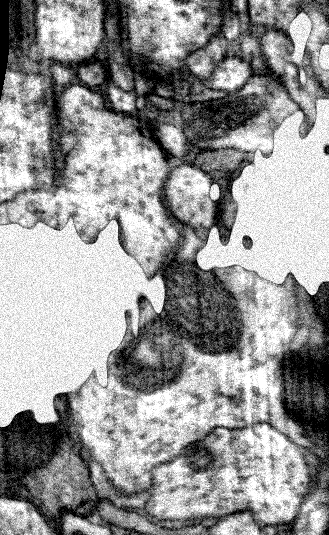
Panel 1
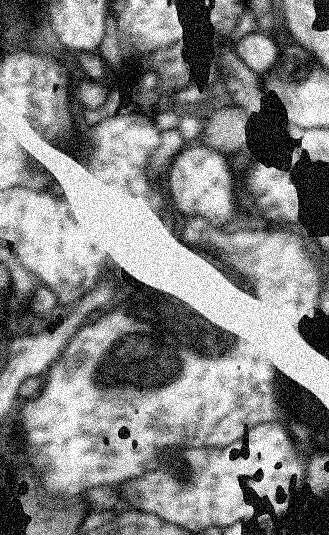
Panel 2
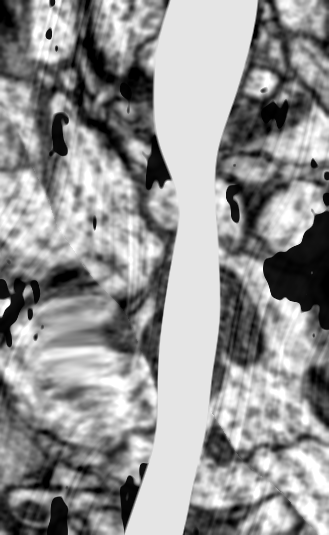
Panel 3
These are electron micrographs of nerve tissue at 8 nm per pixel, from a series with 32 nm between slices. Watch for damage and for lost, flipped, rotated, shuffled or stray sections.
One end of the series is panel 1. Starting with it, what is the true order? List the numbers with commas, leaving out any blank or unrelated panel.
1, 3, 2

